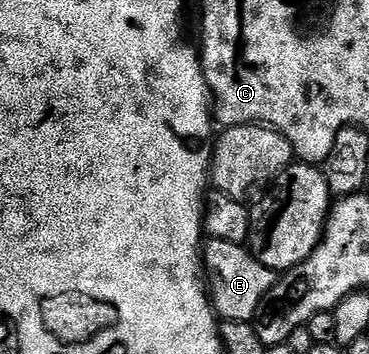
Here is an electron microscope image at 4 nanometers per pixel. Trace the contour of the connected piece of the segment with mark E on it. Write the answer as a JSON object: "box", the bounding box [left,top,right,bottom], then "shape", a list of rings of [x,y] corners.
{"box":[203,239,275,321],"shape":[[[210,239],[203,248],[203,271],[213,302],[213,310],[222,321],[252,321],[261,310],[267,293],[273,289],[275,273],[263,266],[244,244]]]}

